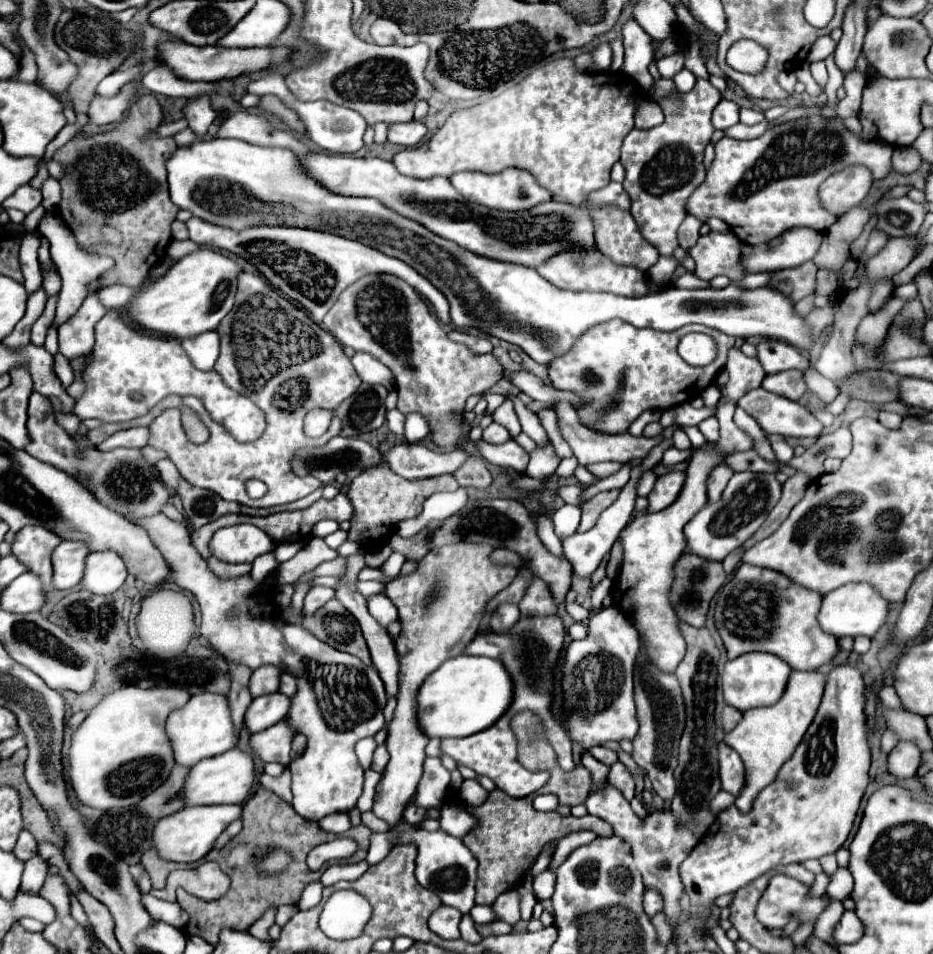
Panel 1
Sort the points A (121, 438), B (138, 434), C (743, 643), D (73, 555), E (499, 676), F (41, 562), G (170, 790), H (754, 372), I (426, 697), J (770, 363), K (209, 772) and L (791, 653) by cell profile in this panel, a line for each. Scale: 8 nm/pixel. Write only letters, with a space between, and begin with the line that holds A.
A B
C L
D
E I
F
G
H
J
K

